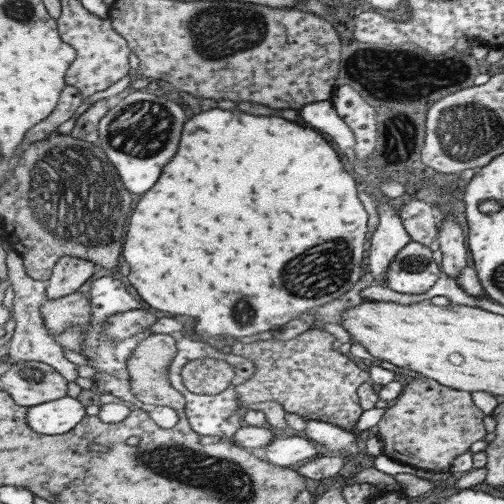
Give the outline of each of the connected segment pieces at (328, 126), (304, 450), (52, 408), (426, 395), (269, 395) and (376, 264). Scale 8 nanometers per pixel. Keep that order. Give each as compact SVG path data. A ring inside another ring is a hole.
M329 100L306 104L299 110L301 123L327 134L337 144L350 163L354 160L355 139L349 127L337 116L336 110Z
M291 436L283 439L277 439L273 444L261 449L259 457L269 460L271 464L278 464L285 468L291 468L295 464L305 463L316 454L316 444L307 438L299 438L299 436Z
M71 396L30 407L27 422L43 435L63 435L74 431L86 418L85 406Z
M397 367L399 373L412 378L399 393L391 407L381 411L376 424L377 436L387 458L424 470L446 470L451 461L476 444L483 444L483 413L473 405L468 392L441 386L434 380L417 375L407 368Z
M308 329L294 339L285 342L272 338L271 340L255 340L249 343L240 341L232 343L231 352L233 352L233 355L247 357L249 361L255 361L255 367L257 367L254 378L236 387L236 391L241 397L241 402L243 404L251 402L278 402L283 406L285 412L297 414L302 417L304 422L320 420L351 433L353 427L357 424L359 415L363 411L359 404L357 390L361 384L369 380L369 374L365 370L361 370L357 366L357 362L351 362L343 354L333 350L331 348L333 340L335 338L331 334L327 334L327 332Z
M381 201L374 202L378 225L369 240L368 270L373 277L373 283L385 287L384 274L390 260L410 241L410 238L393 207Z

